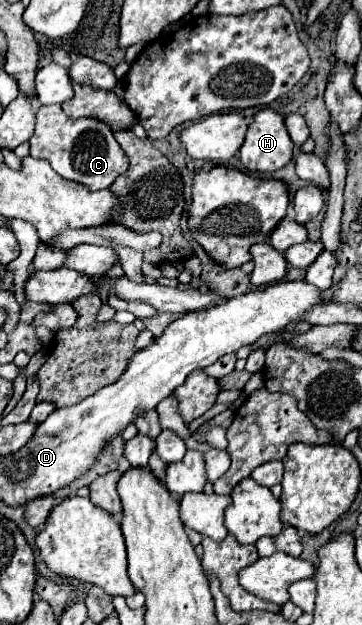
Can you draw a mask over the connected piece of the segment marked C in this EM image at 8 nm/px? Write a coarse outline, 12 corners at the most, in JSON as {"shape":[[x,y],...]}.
{"shape":[[40,106],[30,156],[104,190],[128,170],[108,124]]}

